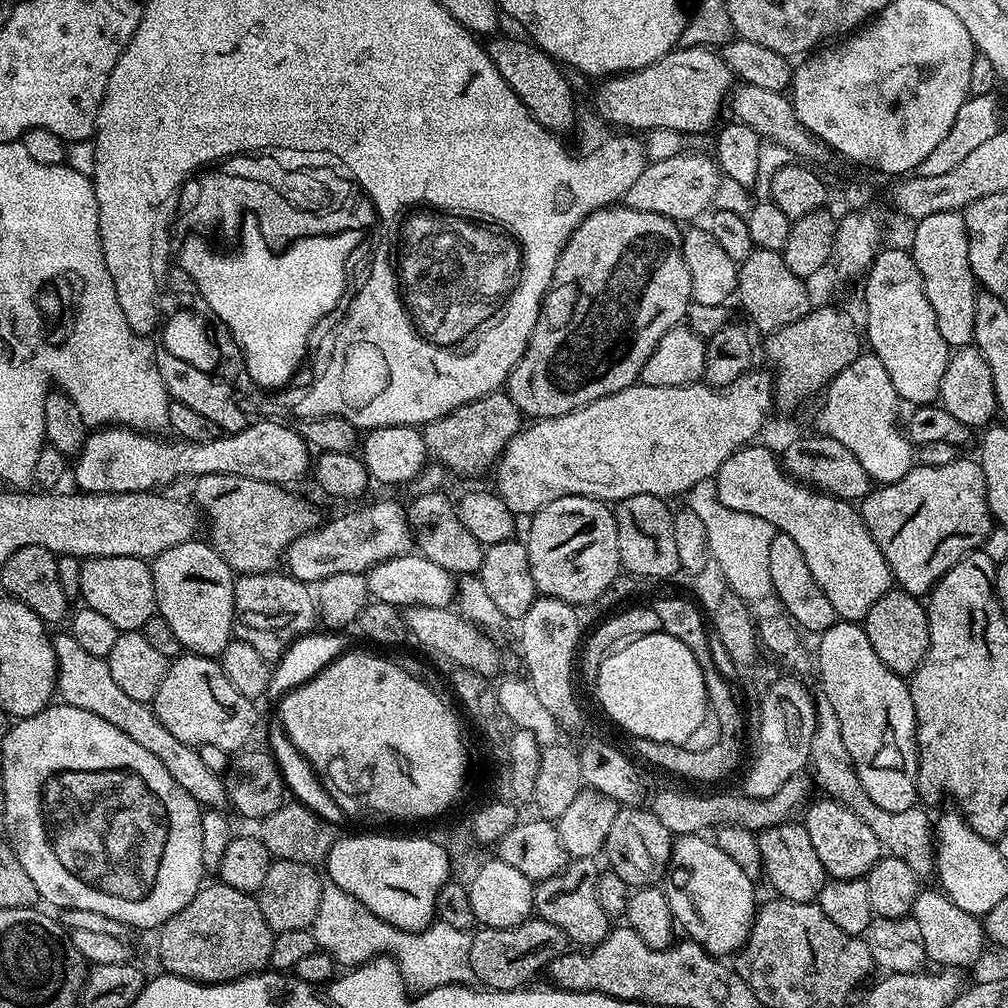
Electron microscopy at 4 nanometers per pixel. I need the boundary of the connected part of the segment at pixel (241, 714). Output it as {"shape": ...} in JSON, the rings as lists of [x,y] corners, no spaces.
{"shape":[[[181,654],[175,657],[162,678],[162,686],[158,686],[158,694],[150,703],[158,722],[166,726],[166,730],[170,730],[170,734],[174,734],[178,742],[186,742],[197,750],[202,746],[218,746],[218,750],[226,750],[230,754],[239,753],[256,728],[257,705],[246,698],[246,694],[238,694],[234,682],[226,678],[219,659],[211,656]]]}

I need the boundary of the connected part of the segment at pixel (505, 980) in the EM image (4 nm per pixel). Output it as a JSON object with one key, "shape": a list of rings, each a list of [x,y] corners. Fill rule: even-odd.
{"shape":[[[539,918],[523,920],[513,928],[481,927],[471,933],[471,938],[470,966],[474,966],[477,981],[494,992],[514,992],[525,987],[556,956],[570,948],[568,935],[561,928]]]}

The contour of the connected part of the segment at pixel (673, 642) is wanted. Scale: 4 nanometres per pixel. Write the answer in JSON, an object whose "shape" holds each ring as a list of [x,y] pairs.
{"shape":[[[663,630],[646,634],[646,638],[630,640],[627,644],[621,644],[615,650],[609,651],[595,672],[596,700],[600,703],[601,710],[618,727],[625,728],[632,738],[687,745],[691,741],[688,739],[703,726],[704,715],[709,715],[706,682],[694,654],[690,654],[690,650],[686,650],[686,646],[678,642],[678,638]]]}

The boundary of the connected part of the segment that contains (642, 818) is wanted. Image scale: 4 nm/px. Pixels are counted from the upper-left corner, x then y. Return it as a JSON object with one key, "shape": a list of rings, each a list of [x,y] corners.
{"shape":[[[624,806],[617,811],[614,823],[610,826],[610,834],[606,834],[602,856],[603,859],[608,859],[607,867],[611,872],[618,874],[618,878],[622,878],[622,882],[626,882],[629,888],[633,890],[650,888],[663,881],[672,857],[673,843],[674,834],[670,830],[666,830],[666,826],[662,826],[662,822],[658,822],[658,818],[651,810],[644,806]]]}

